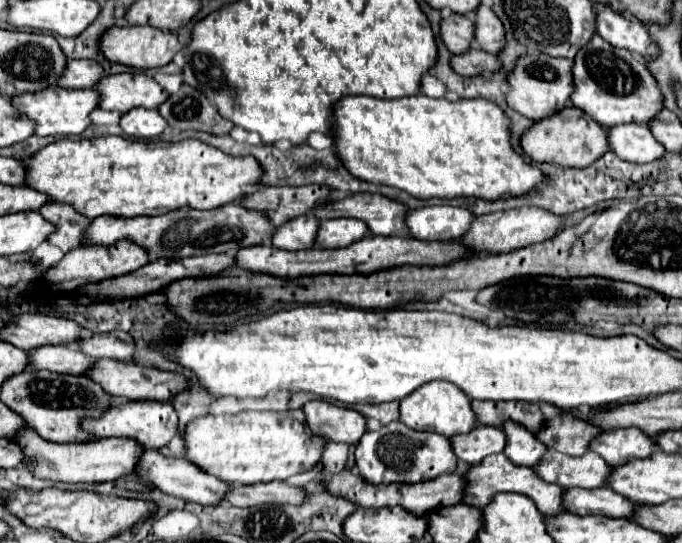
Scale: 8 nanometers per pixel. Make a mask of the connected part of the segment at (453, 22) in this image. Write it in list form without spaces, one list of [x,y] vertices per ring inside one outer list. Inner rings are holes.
[[[450,14],[440,22],[440,38],[452,54],[462,52],[474,40],[474,22],[464,14]]]

